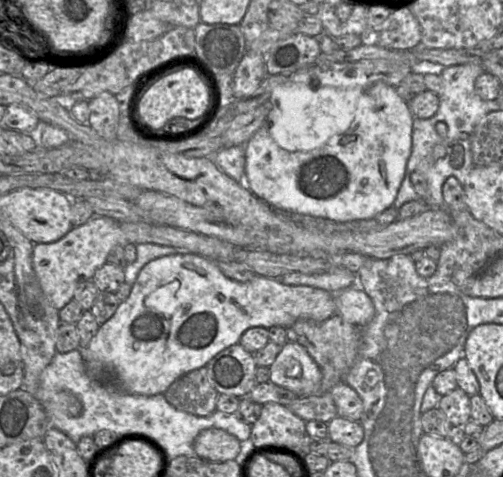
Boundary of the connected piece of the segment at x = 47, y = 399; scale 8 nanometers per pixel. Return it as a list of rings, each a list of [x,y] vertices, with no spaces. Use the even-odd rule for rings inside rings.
[[[80,350],[65,353],[57,352],[55,354],[52,361],[39,376],[35,397],[42,403],[51,420],[51,427],[65,433],[75,442],[81,437],[90,436],[100,431],[111,431],[117,435],[125,434],[126,437],[140,435],[154,441],[166,455],[168,461],[171,461],[178,457],[195,457],[194,441],[202,431],[209,428],[225,430],[241,442],[250,441],[251,425],[245,422],[242,417],[239,417],[237,411],[235,413],[224,413],[216,410],[208,416],[198,416],[176,409],[162,394],[145,396],[127,392],[115,392],[97,382]]]

